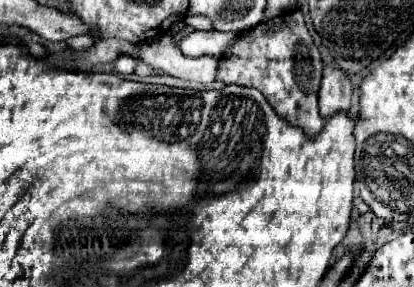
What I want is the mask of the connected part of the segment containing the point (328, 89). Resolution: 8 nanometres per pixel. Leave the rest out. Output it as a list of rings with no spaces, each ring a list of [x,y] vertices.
[[[326,66],[320,86],[320,116],[326,120],[338,112],[348,112],[352,90],[354,88],[346,72],[342,72],[340,68]]]

